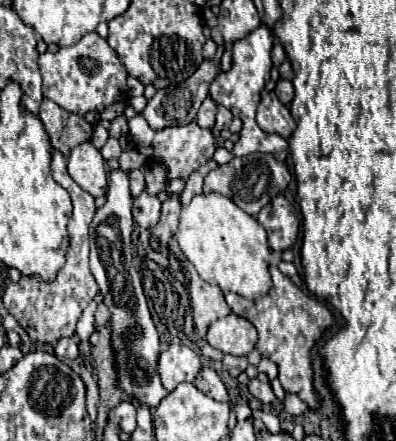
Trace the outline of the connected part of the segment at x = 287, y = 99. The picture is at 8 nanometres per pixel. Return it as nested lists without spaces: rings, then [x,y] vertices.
[[[278,80],[274,92],[276,92],[276,96],[280,98],[282,104],[290,106],[290,102],[292,102],[292,98],[294,98],[294,86],[292,86],[290,80]]]

